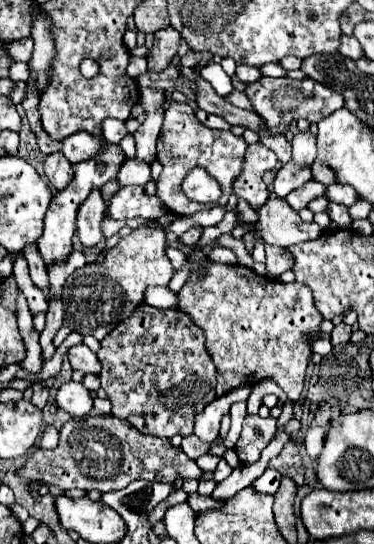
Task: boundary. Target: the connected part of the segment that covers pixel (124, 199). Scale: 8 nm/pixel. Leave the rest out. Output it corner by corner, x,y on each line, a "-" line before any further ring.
120,187
110,199
106,207
106,215
112,219
160,219
166,213
166,207
162,207
160,199
146,197
142,187

